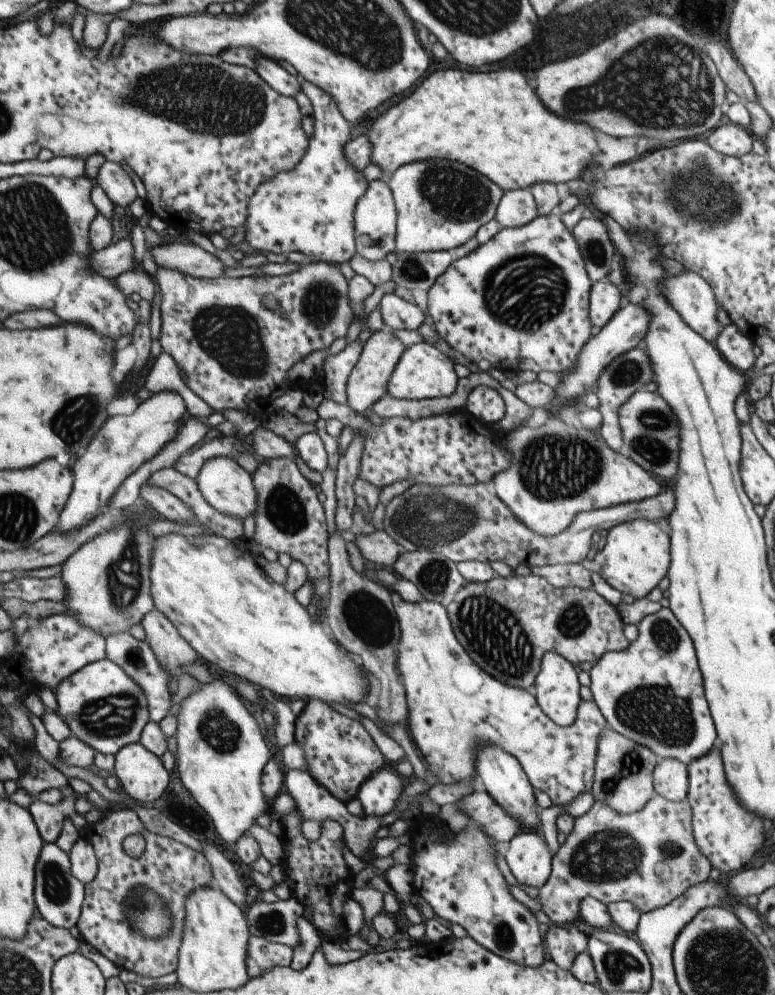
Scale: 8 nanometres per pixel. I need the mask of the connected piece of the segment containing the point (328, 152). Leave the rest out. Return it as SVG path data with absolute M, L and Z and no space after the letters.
M300 80L301 91L310 102L312 113L312 124L313 124L313 136L308 139L308 147L306 151L302 154L302 157L298 163L290 169L289 172L277 173L272 179L262 182L253 193L253 196L250 196L250 199L247 203L247 212L246 219L242 226L247 227L247 233L245 234L244 240L248 242L247 248L253 251L265 251L265 252L274 252L275 254L283 253L286 255L288 252L301 252L303 256L306 256L307 261L311 263L316 263L319 261L327 261L328 263L341 263L348 262L352 256L356 254L356 246L354 243L354 220L353 220L353 209L357 199L365 192L368 182L366 182L360 172L355 170L343 156L343 147L344 144L349 140L349 134L351 134L351 124L341 116L341 113L338 111L337 106L333 104L333 100L329 98L329 94L321 92L317 89L315 84L309 84L307 80Z

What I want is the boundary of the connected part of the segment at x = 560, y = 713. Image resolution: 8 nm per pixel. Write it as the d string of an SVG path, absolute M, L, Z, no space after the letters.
M547 652L535 675L531 693L541 712L560 727L573 724L580 701L576 666Z

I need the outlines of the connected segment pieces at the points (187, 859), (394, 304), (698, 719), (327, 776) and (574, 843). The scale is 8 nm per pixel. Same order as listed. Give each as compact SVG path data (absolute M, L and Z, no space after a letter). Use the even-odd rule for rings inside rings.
M132 809L108 812L102 817L101 821L95 824L80 824L80 831L81 836L87 838L94 846L99 863L99 870L95 880L86 886L86 899L82 908L82 915L78 920L77 927L81 932L82 940L92 945L120 970L126 969L147 978L159 978L175 972L175 966L179 966L179 947L180 940L183 938L184 898L188 897L188 894L194 888L207 885L214 886L207 859L201 852L189 848L171 837L162 837L146 832L137 814ZM131 834L143 834L144 850L139 858L131 858L123 850L123 840L127 836L131 836ZM136 888L149 889L153 894L156 894L163 902L163 909L166 909L166 914L171 918L168 932L160 938L148 938L140 935L129 922L125 904L128 894Z
M385 293L378 304L384 327L392 331L415 331L425 320L425 312L417 305L399 298L395 293Z
M661 608L644 616L637 624L638 634L627 648L609 651L588 671L592 699L601 711L609 728L627 737L637 745L646 746L661 759L675 759L685 766L690 760L706 755L715 742L715 728L709 714L708 704L703 698L701 674L695 662L693 644L681 624L675 620L669 608Z
M309 699L294 720L294 743L304 752L307 772L329 792L330 801L346 804L356 796L361 783L387 765L375 743L358 720L339 714L323 701Z
M653 794L641 810L626 815L615 812L607 803L595 801L585 814L574 820L572 831L554 852L550 865L547 882L534 892L534 897L537 897L541 912L554 924L576 921L578 904L584 898L592 898L605 906L626 901L640 914L659 909L688 891L692 884L707 879L711 867L695 844L692 810L687 799L668 801L657 794Z

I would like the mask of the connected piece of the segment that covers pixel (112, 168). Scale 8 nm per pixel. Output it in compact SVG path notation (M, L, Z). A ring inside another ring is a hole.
M105 161L99 171L96 184L105 189L117 206L129 206L135 198L133 180L118 162Z

